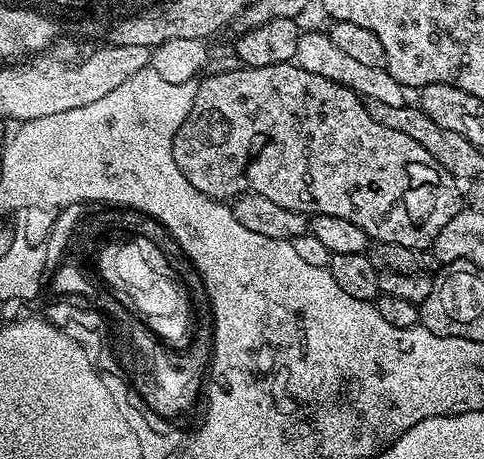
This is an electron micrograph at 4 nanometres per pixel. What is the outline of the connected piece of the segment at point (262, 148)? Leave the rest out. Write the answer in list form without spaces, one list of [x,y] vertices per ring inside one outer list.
[[[295,62],[266,65],[263,68],[246,67],[239,70],[212,75],[208,79],[203,78],[197,84],[194,104],[190,106],[188,117],[182,122],[174,138],[174,160],[193,187],[200,189],[200,193],[204,193],[209,199],[219,201],[229,200],[229,195],[237,196],[249,188],[268,197],[268,201],[276,201],[276,205],[284,205],[284,209],[299,211],[307,217],[316,215],[344,217],[344,221],[352,221],[352,225],[360,225],[360,229],[364,229],[364,233],[370,236],[371,240],[380,243],[408,245],[408,249],[421,251],[433,248],[434,238],[438,236],[440,229],[444,229],[444,225],[448,225],[448,221],[452,221],[452,217],[456,217],[456,213],[463,206],[464,199],[463,196],[462,199],[458,196],[459,184],[454,176],[448,174],[434,160],[432,153],[428,153],[424,145],[412,141],[412,137],[408,137],[405,133],[396,133],[396,129],[388,129],[388,125],[380,125],[380,121],[376,121],[376,117],[368,113],[362,96],[357,95],[352,89],[336,81],[328,81],[328,77],[308,73],[308,69],[298,66]]]

